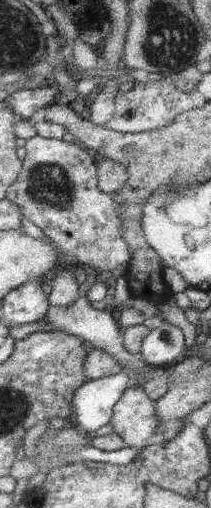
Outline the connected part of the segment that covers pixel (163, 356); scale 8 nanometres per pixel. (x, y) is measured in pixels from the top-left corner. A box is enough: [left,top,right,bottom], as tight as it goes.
[143,321,186,366]

